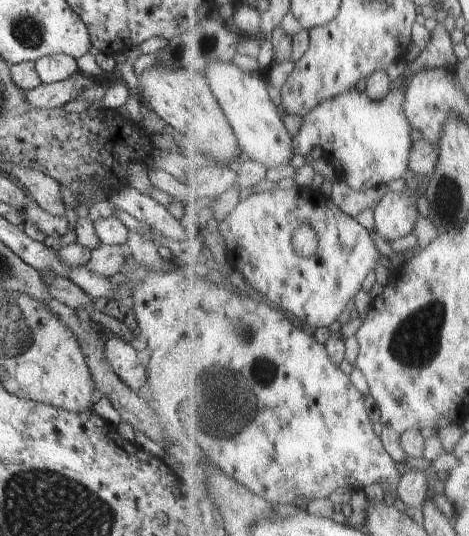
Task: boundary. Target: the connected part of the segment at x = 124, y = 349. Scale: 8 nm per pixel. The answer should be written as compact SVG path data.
M118 336L108 338L104 342L102 353L105 353L106 361L114 369L114 373L135 392L147 383L146 368L140 364L137 351L130 341L124 341Z

